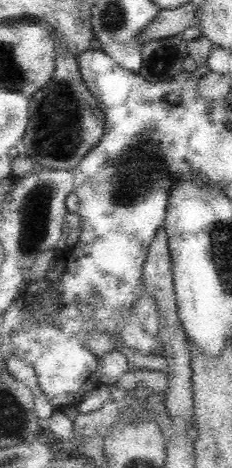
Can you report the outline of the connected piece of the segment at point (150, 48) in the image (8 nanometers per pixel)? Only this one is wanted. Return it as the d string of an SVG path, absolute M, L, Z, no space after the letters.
M181 36L151 40L142 44L142 64L138 71L149 82L175 79L183 71L183 61L189 56L187 40Z

